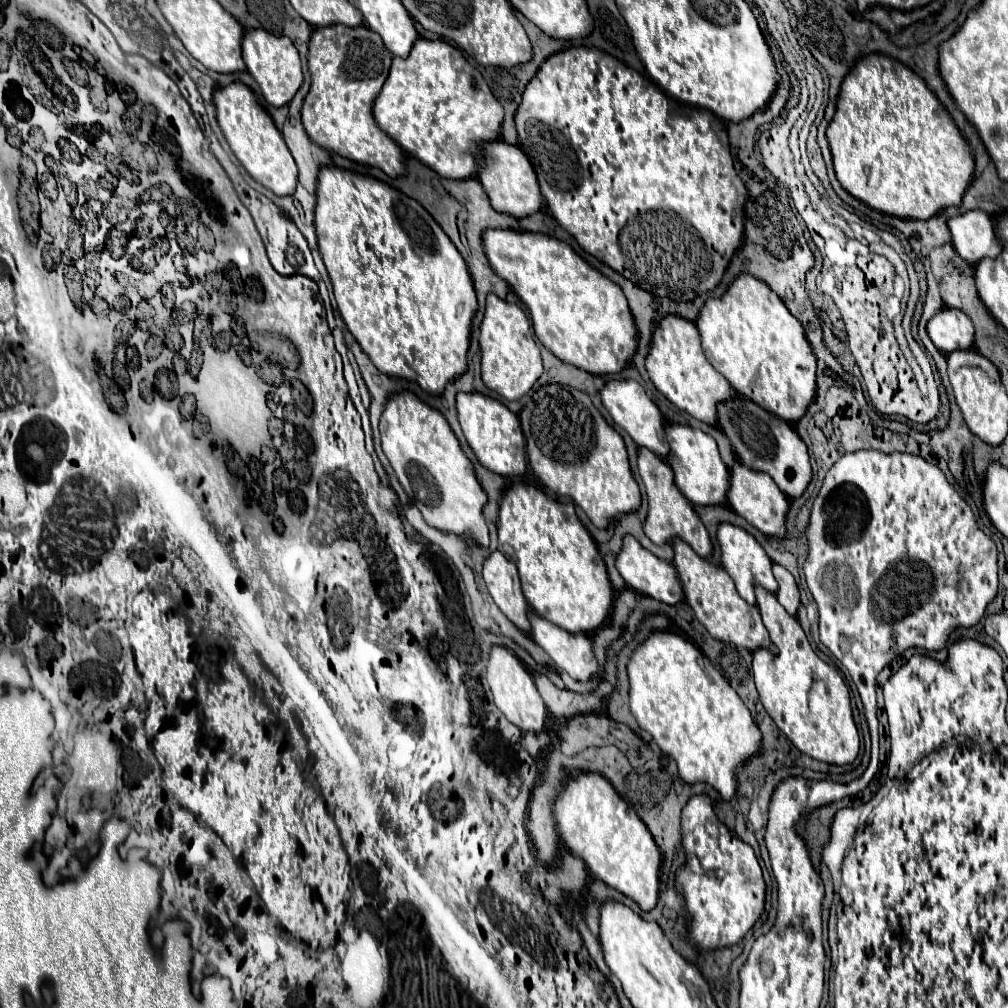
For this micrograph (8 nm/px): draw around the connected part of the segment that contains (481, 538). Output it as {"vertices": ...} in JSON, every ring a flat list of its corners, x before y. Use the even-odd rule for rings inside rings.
{"vertices":[[402,391,388,399,380,429,382,451,390,459,400,485,410,501,420,509,426,523,442,533,462,537,468,547,488,547,488,527,482,515,486,491,478,483,470,459,462,451,442,413,420,401,414,393]]}

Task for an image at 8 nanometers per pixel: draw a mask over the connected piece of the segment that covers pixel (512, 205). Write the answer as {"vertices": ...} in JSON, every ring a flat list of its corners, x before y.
{"vertices":[[504,141,486,143,486,147,480,147,480,155,478,179,496,211,522,219,522,215,532,215,542,207,542,193,536,181,536,173,518,145,508,145]]}

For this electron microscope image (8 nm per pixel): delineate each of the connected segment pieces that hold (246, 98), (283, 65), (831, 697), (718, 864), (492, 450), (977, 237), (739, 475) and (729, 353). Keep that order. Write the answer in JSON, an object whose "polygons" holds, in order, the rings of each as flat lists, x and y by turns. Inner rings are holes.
{"polygons":[[[232,83,214,93,214,105,218,111,218,125,228,139,232,153,248,171,248,175,276,195,292,195,298,183,298,167,280,131,276,129,270,115,258,105,254,93,242,83]],[[252,29,252,31,246,31,242,49,244,49,244,63,248,67,248,73,260,85,264,99,272,107,288,105,302,85,302,67,300,67,300,57,294,43,288,37,274,37,262,29]],[[756,587,756,597,762,621,778,647,778,655,766,649,754,651,752,675,766,713,802,753,824,763,852,763,860,749,860,737,852,719,850,693,840,673,814,653,796,617,788,615,772,593]],[[694,795,684,805,682,841,686,857,698,857,704,873,710,873,702,875,700,883,678,883,678,889,686,899,686,911,690,917,690,941,706,951,736,945,764,911,766,883,752,847,732,837,726,825,720,823,714,815,712,803,706,795],[710,822,718,828,718,839,714,839,706,830,706,825]],[[458,393,456,395,458,419,468,445,476,453,478,461,498,475,524,475,526,473,526,443,518,417,500,401,482,393]],[[966,211,948,219,948,229,952,233,952,245,962,259,968,263,978,263,982,257,1000,255,1000,239,994,231,994,221,984,211]],[[736,463,732,467,732,475,730,475,728,503,740,517,744,517,750,525,754,525,764,535,786,537,786,513,788,513,790,503,788,503,788,497,770,479,770,475,760,473,760,471,752,471,746,465]],[[742,273,734,279,720,299,708,299,696,319,702,337,702,349,708,363,720,371,736,393,758,403,762,409,778,415,788,423,796,423,814,401,816,395,816,357,804,335,802,323,788,311,782,299,756,277]]]}

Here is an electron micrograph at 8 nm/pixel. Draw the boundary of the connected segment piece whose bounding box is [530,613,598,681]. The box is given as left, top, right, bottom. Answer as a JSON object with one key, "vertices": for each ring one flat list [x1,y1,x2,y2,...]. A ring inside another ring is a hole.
{"vertices":[[530,613,530,623,532,639,552,657,560,671,566,671,576,681,588,681,598,673,598,661,590,637,584,633,566,633,536,613]]}

